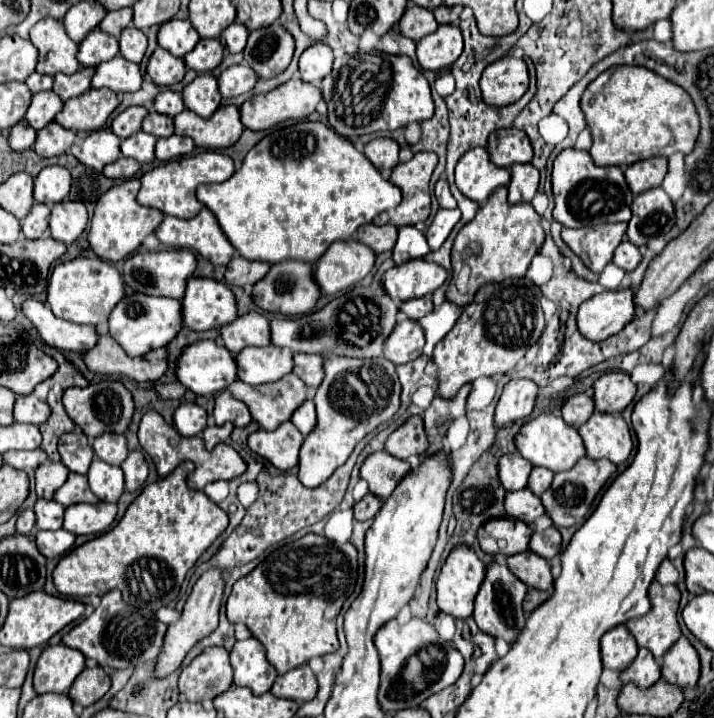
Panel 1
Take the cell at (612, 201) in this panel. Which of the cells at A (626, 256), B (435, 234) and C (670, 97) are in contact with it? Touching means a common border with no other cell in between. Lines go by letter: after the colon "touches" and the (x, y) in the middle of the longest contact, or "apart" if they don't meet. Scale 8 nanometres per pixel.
A: apart
B: apart
C: touches (603, 165)

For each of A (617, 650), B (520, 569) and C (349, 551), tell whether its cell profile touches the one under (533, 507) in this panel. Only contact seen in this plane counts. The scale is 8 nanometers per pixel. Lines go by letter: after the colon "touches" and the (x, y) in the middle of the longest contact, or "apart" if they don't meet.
A: apart
B: apart
C: apart

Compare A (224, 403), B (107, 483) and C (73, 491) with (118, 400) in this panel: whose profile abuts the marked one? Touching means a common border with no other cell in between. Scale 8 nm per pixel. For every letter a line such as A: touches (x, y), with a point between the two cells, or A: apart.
A: apart
B: apart
C: apart

